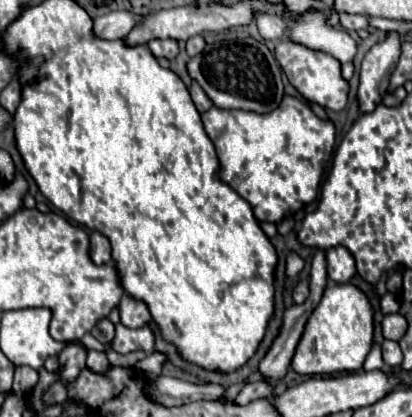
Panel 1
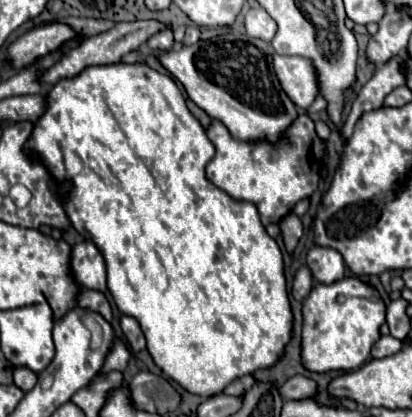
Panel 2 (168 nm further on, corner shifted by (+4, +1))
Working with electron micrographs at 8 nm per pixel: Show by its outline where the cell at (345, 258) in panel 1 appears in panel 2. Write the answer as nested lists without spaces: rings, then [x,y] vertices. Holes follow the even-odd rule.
[[[314,245],[306,255],[306,263],[318,283],[334,283],[344,277],[344,259],[336,249]]]

